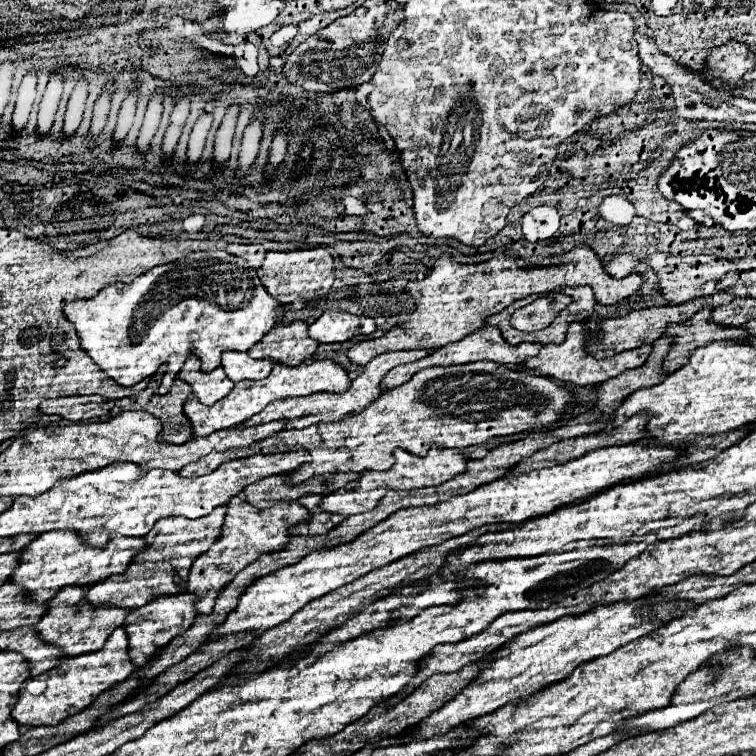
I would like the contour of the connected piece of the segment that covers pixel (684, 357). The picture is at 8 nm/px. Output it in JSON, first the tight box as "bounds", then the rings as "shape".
{"bounds":[664,309,752,371],"shape":[[[702,309],[700,315],[692,317],[688,323],[674,323],[666,329],[666,335],[674,337],[674,345],[668,353],[668,359],[664,361],[664,369],[666,371],[676,371],[680,367],[684,367],[692,355],[692,351],[696,351],[698,347],[704,347],[712,341],[720,341],[720,339],[752,339],[752,335],[744,329],[736,329],[736,327],[728,327],[728,325],[716,325],[710,321],[712,317],[712,309]]]}

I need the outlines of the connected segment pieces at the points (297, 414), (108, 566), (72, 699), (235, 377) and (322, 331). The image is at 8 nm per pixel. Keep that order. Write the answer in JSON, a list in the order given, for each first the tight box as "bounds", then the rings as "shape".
[{"bounds":[238,349,435,429],"shape":[[[417,349],[405,351],[392,351],[382,353],[378,357],[374,357],[368,365],[364,365],[364,371],[352,379],[350,389],[346,393],[314,393],[314,395],[306,395],[306,397],[290,397],[290,399],[282,399],[282,401],[274,401],[270,403],[264,411],[260,411],[258,415],[254,415],[252,419],[248,419],[246,423],[238,425],[238,427],[252,427],[252,425],[262,425],[268,421],[278,421],[278,419],[286,419],[288,421],[288,429],[304,429],[310,427],[314,423],[334,423],[340,421],[342,417],[350,415],[350,413],[360,413],[364,407],[368,407],[370,403],[374,403],[378,399],[378,395],[382,395],[382,379],[393,367],[408,362],[419,360],[432,352],[435,349]]]},{"bounds":[12,531,146,603],"shape":[[[48,531],[36,537],[24,551],[20,565],[14,569],[12,583],[24,587],[32,601],[46,603],[66,585],[94,585],[110,575],[120,575],[128,569],[132,559],[144,551],[146,541],[142,537],[112,535],[104,547],[88,547],[76,531]]]},{"bounds":[12,627,134,727],"shape":[[[120,627],[116,629],[110,637],[104,649],[78,655],[78,657],[68,657],[64,659],[58,667],[54,667],[48,673],[48,687],[42,695],[30,695],[26,689],[20,691],[20,699],[12,711],[12,719],[20,725],[28,727],[40,727],[40,725],[56,725],[62,723],[66,717],[76,715],[78,711],[84,711],[84,707],[90,707],[96,699],[106,689],[112,689],[116,683],[128,679],[134,673],[134,663],[130,661],[128,655],[128,635]]]},{"bounds":[222,351,274,383],"shape":[[[226,351],[222,355],[222,367],[228,379],[234,383],[244,379],[266,379],[266,375],[272,371],[272,365],[274,363],[270,359],[252,359],[248,353],[240,351]]]},{"bounds":[308,309,376,343],"shape":[[[326,309],[308,329],[318,343],[342,343],[358,335],[372,335],[376,323],[372,317],[358,317],[342,309]]]}]

